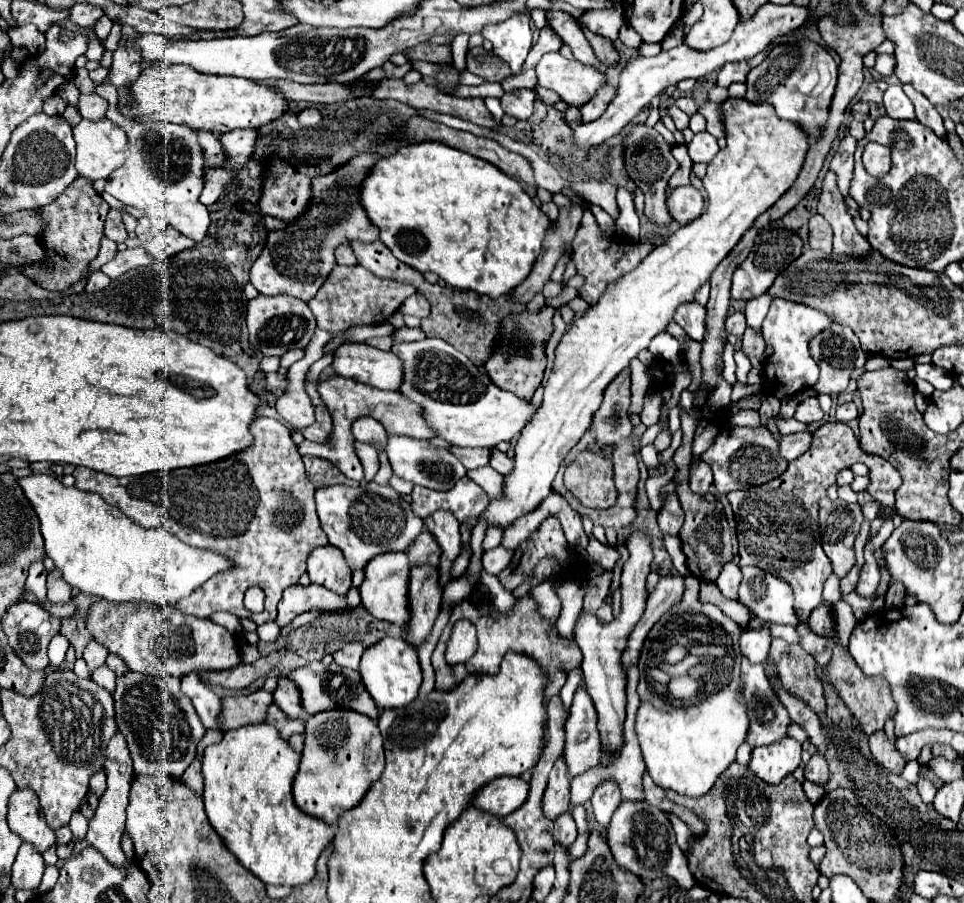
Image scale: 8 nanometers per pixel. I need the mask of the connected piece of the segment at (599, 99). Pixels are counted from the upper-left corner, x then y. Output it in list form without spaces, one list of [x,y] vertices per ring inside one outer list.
[[[605,85],[597,91],[597,95],[585,103],[583,107],[579,107],[579,113],[581,113],[581,123],[589,123],[589,121],[595,121],[601,117],[601,113],[607,109],[607,105],[611,103],[611,99],[615,97],[615,89],[611,85]]]

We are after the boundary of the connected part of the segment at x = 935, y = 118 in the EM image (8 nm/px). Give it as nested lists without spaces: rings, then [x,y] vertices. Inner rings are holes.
[[[903,85],[903,91],[905,91],[905,95],[911,99],[911,103],[915,105],[915,119],[917,119],[921,125],[933,129],[933,133],[937,133],[939,137],[947,137],[947,135],[945,135],[943,121],[941,121],[941,115],[937,113],[937,109],[935,109],[921,93],[917,93],[911,85]]]

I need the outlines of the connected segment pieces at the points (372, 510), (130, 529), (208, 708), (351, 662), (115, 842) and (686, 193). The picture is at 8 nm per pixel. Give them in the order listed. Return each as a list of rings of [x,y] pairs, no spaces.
[[[373,481],[367,483],[365,489],[347,485],[319,487],[315,491],[315,503],[321,529],[327,533],[329,543],[341,549],[351,571],[365,569],[365,565],[381,553],[405,553],[423,527],[423,521],[415,517],[411,505],[403,501],[397,491],[389,485],[377,485]]]
[[[29,475],[25,479],[19,479],[19,485],[23,487],[39,517],[41,535],[45,541],[45,555],[53,559],[55,567],[63,573],[63,579],[71,587],[77,587],[91,597],[99,597],[109,603],[131,601],[169,607],[199,589],[217,573],[233,567],[233,561],[229,561],[227,557],[191,547],[161,527],[143,529],[127,515],[123,515],[117,507],[105,503],[97,493],[83,493],[77,487],[63,487],[59,479],[49,475]]]
[[[189,673],[187,677],[181,679],[181,691],[193,701],[205,729],[221,731],[221,725],[217,721],[221,715],[221,697],[217,697],[211,689],[207,689],[197,673]]]
[[[349,643],[343,649],[333,653],[333,661],[339,667],[349,667],[349,669],[359,669],[359,659],[363,655],[363,647],[359,643]]]
[[[115,733],[107,745],[105,773],[107,773],[107,791],[99,801],[95,817],[89,821],[89,831],[85,835],[85,843],[99,849],[99,853],[103,853],[105,859],[111,861],[113,865],[125,865],[127,857],[121,849],[121,837],[125,831],[125,807],[129,803],[129,789],[131,789],[131,781],[135,777],[135,771],[133,771],[133,763],[131,763],[131,755],[129,755],[125,737],[121,733]]]
[[[693,185],[677,187],[673,189],[673,193],[667,195],[667,209],[679,225],[687,225],[693,219],[697,219],[703,213],[703,207],[705,201]]]

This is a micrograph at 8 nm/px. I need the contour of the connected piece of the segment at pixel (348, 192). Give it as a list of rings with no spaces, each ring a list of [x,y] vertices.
[[[363,153],[329,175],[313,179],[313,201],[309,211],[285,231],[269,233],[267,245],[251,269],[251,285],[261,295],[291,295],[301,301],[315,297],[331,269],[335,267],[333,251],[349,241],[377,241],[379,233],[359,205],[359,187],[365,173],[379,155]]]

